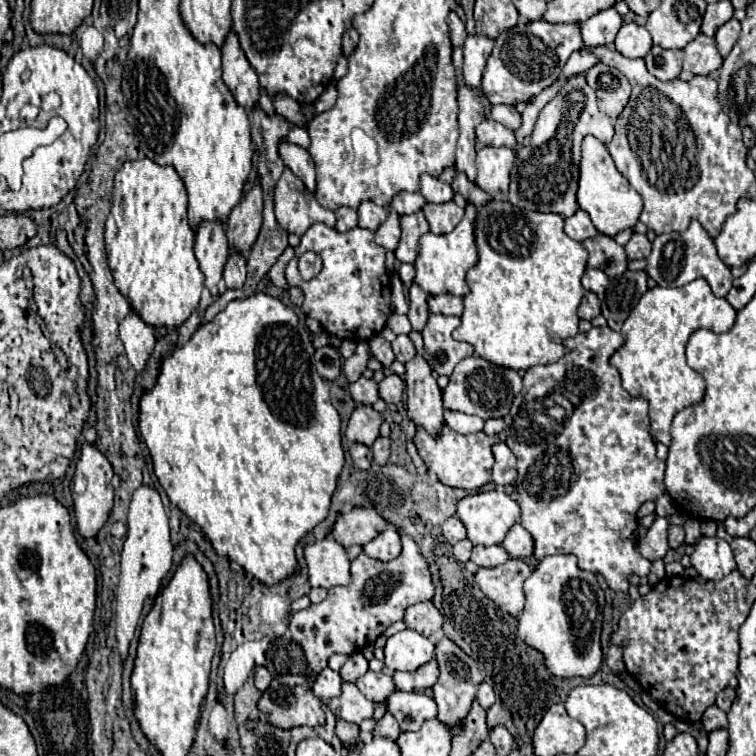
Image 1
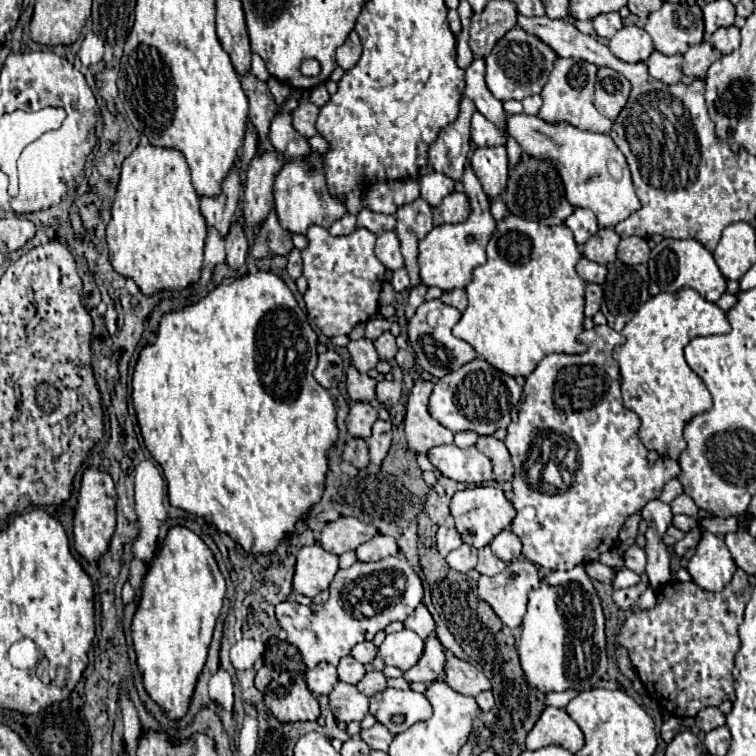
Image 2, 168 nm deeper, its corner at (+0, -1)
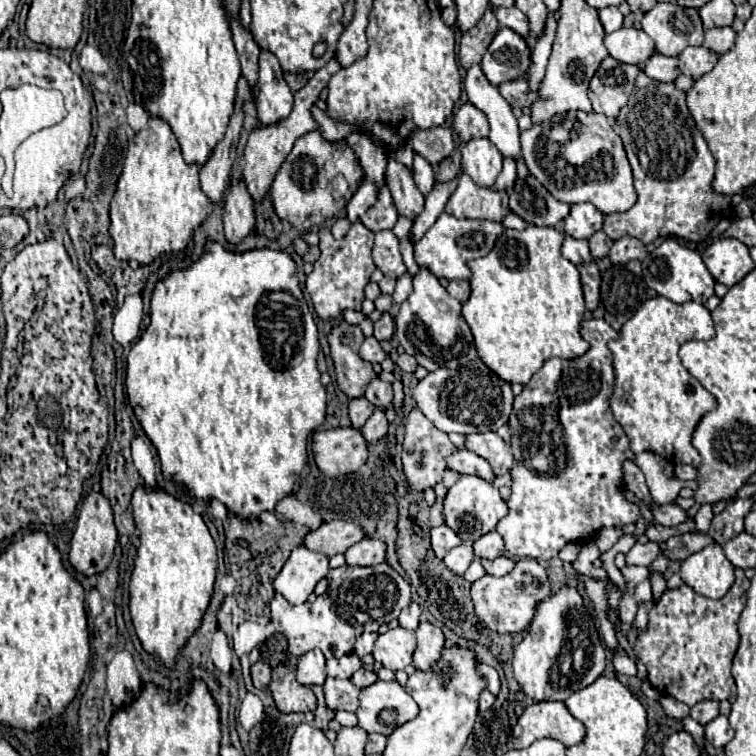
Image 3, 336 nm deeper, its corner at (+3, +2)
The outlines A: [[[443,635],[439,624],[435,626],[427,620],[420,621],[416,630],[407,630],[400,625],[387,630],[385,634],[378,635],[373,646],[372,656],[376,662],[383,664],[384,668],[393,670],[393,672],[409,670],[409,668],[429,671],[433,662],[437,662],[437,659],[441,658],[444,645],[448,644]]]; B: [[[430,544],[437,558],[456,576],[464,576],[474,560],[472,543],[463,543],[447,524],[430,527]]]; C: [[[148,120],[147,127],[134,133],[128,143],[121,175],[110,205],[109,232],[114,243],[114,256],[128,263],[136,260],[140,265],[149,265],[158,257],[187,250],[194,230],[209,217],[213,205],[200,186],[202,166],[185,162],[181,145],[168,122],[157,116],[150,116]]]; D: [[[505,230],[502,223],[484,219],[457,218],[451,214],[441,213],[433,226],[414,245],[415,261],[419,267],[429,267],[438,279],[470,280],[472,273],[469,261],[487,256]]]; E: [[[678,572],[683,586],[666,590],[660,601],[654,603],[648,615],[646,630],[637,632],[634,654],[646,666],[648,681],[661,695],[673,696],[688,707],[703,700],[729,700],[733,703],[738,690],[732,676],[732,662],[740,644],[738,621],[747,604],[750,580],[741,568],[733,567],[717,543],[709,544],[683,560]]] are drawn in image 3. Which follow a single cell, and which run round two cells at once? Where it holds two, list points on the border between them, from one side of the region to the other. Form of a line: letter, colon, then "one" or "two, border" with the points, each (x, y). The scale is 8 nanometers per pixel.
A: two, border (414, 630), (416, 644), (412, 653), (411, 667)
B: two, border (464, 543), (453, 547), (441, 558)
C: one
D: one
E: two, border (734, 567), (732, 584), (726, 593), (717, 599), (700, 595), (684, 583)

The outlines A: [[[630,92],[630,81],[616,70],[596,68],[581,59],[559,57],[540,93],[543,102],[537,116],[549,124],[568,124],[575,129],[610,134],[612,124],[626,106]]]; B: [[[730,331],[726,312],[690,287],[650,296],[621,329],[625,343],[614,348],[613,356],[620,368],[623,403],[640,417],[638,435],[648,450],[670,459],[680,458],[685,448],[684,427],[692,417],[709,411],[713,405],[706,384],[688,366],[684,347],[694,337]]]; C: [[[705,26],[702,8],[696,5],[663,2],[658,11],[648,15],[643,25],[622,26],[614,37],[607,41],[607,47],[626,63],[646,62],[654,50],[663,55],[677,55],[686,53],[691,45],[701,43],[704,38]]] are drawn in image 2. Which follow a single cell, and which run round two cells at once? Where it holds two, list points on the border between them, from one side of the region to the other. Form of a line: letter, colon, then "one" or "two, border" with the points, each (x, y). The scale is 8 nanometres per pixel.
A: two, border (598, 68), (592, 104), (612, 122)
B: one
C: two, border (642, 25), (649, 34), (655, 49)

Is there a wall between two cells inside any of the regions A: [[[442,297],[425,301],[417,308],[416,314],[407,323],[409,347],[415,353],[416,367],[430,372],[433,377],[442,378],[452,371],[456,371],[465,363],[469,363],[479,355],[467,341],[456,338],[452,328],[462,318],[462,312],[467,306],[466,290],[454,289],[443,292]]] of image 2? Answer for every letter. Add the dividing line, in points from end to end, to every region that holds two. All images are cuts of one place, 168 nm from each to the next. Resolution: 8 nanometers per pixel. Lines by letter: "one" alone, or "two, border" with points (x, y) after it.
A: two, border (439, 300), (457, 308), (461, 312)

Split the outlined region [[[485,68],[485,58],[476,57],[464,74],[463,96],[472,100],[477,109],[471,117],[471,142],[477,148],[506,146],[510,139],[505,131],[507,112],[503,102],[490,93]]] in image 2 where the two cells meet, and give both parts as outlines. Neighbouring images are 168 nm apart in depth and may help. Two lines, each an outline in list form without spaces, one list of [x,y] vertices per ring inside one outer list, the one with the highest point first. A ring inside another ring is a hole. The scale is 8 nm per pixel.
[[[476,57],[468,65],[464,74],[463,96],[472,100],[478,112],[482,113],[500,129],[505,129],[506,110],[503,102],[490,93],[485,81],[485,58]]]
[[[478,110],[472,114],[470,132],[472,145],[477,148],[506,146],[510,139],[505,129],[494,125]]]

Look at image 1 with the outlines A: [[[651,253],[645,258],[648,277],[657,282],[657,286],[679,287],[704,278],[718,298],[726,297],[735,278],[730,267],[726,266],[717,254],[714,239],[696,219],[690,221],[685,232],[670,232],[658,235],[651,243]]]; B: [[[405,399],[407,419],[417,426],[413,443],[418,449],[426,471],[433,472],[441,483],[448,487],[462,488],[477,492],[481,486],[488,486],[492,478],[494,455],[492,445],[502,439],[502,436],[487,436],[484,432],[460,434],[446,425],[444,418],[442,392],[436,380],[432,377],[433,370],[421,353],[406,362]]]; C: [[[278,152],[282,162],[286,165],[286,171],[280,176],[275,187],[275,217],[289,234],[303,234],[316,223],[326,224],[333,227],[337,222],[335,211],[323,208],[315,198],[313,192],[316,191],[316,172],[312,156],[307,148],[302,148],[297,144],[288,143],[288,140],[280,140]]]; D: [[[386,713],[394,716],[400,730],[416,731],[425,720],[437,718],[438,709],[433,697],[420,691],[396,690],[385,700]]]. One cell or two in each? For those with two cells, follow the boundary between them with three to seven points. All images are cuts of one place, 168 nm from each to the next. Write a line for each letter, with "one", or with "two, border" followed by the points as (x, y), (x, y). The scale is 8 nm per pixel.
A: one
B: two, border (446, 426), (434, 437), (422, 427), (417, 427)
C: two, border (286, 170), (290, 170), (312, 192)
D: one

